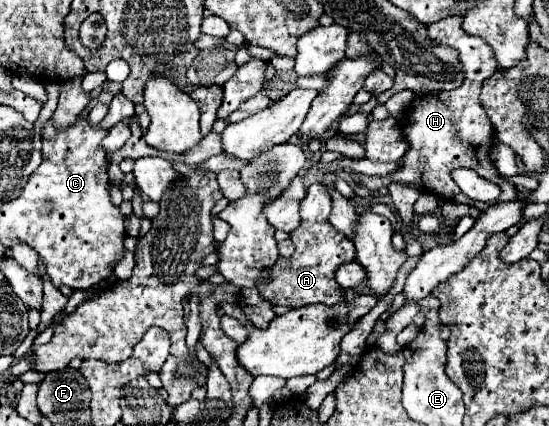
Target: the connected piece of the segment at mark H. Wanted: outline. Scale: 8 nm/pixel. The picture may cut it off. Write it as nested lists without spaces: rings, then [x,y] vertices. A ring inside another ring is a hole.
[[[451,16],[451,18],[443,18],[443,22],[429,24],[427,30],[429,30],[429,36],[433,42],[439,42],[441,46],[449,46],[449,48],[459,50],[461,62],[463,62],[463,68],[467,74],[465,82],[451,92],[415,94],[413,102],[405,110],[411,124],[401,126],[401,132],[403,132],[405,140],[409,142],[409,152],[401,158],[401,168],[391,176],[383,176],[383,178],[371,176],[369,178],[369,176],[357,174],[355,178],[359,178],[359,182],[363,186],[367,186],[369,190],[379,190],[383,186],[389,186],[391,182],[403,182],[403,184],[417,186],[425,192],[433,192],[437,196],[443,196],[451,202],[485,210],[491,206],[491,202],[471,200],[469,196],[461,194],[459,186],[451,178],[451,170],[455,170],[455,168],[475,168],[475,172],[479,176],[483,176],[485,180],[489,180],[501,188],[501,194],[497,200],[493,200],[493,204],[501,202],[501,200],[515,200],[517,198],[515,186],[505,182],[499,176],[493,162],[489,160],[489,150],[493,144],[493,126],[491,126],[491,120],[487,118],[487,114],[479,102],[481,86],[487,78],[491,78],[495,74],[497,60],[493,56],[491,46],[479,36],[467,36],[465,30],[461,28],[461,24],[463,24],[461,16]]]

